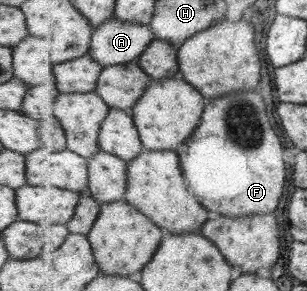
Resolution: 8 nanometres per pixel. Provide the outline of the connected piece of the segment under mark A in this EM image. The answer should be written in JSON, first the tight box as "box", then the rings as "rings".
{"box":[89,17,154,67],"rings":[[[113,17],[96,27],[89,54],[102,67],[125,65],[137,62],[154,39],[150,25]]]}

